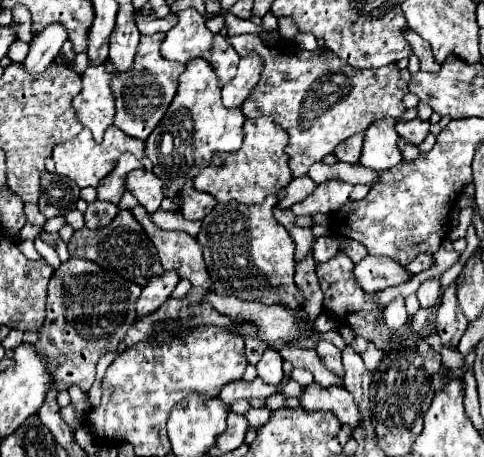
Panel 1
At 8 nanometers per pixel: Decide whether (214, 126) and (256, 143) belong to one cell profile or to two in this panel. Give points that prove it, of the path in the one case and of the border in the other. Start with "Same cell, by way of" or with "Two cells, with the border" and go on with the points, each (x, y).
Two cells, with the border (193, 181), (205, 168), (208, 168), (210, 165), (222, 166), (223, 161), (221, 160), (220, 155), (223, 155), (224, 153), (235, 153), (241, 147)

